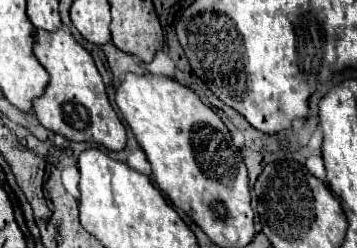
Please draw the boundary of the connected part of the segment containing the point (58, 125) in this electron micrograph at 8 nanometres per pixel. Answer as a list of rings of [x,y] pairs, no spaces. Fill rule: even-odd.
[[[60,28],[56,32],[38,30],[34,54],[50,74],[46,90],[32,102],[32,110],[40,124],[68,140],[94,142],[108,150],[122,150],[126,146],[126,130],[108,102],[102,76],[98,74],[90,52],[68,30]]]

